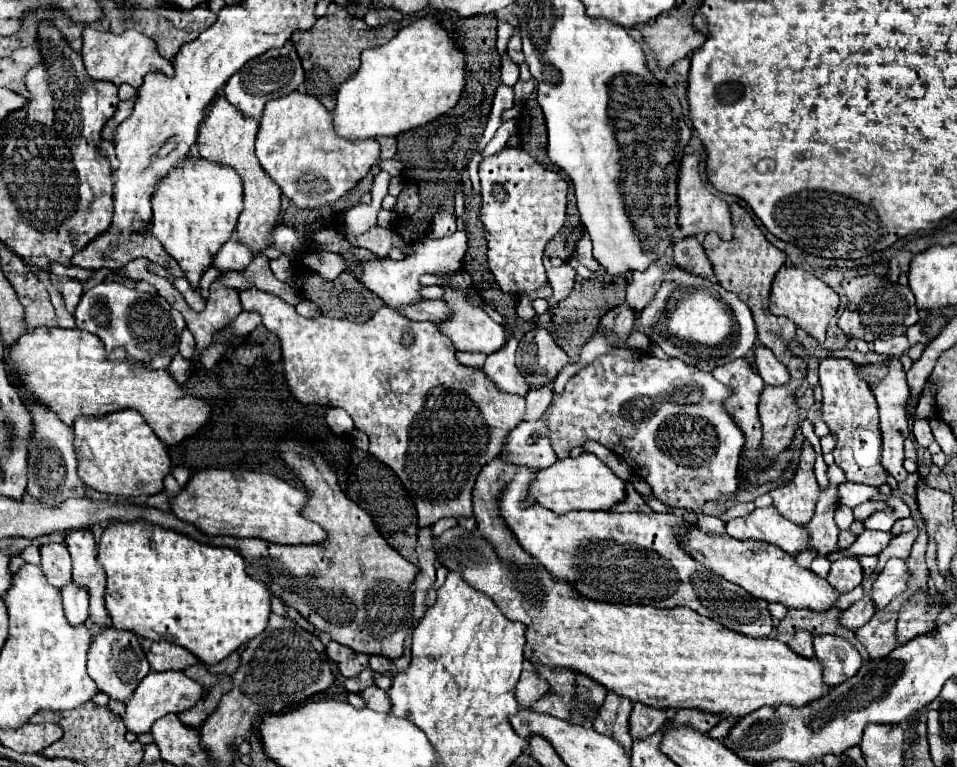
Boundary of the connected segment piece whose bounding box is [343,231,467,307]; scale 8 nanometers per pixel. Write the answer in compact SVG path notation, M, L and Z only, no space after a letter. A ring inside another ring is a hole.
M455 231L449 237L443 239L425 239L421 243L417 243L417 251L407 255L403 261L393 261L389 257L381 257L375 261L361 261L355 255L347 255L343 253L343 257L351 263L357 265L349 265L347 269L351 273L355 273L361 283L365 287L369 287L373 293L377 293L387 305L391 307L407 307L407 305L415 305L419 301L423 301L421 297L421 283L419 283L419 273L427 273L431 268L442 268L442 272L450 273L460 269L463 264L465 254L467 253L467 233L465 231Z

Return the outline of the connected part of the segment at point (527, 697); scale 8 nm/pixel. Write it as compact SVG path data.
M527 663L525 669L523 669L523 673L521 673L521 679L519 679L519 683L517 683L517 689L515 689L515 695L517 695L519 705L529 707L529 705L531 705L535 699L539 699L547 689L549 689L547 683L541 681L541 679L537 679L531 663Z

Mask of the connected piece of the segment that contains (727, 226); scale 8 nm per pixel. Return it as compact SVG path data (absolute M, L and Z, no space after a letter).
M685 155L681 161L681 175L679 175L679 229L681 235L691 235L691 237L701 237L707 235L709 231L715 231L721 239L731 239L733 237L733 223L731 223L731 211L729 203L723 201L721 197L713 195L701 181L699 173L699 155Z

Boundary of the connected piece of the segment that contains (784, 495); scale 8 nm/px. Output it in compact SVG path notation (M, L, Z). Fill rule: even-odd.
M805 439L793 479L769 491L777 511L781 511L783 517L791 519L797 525L805 525L811 519L819 497L819 485L813 475L813 463L815 463L815 451L811 443Z

